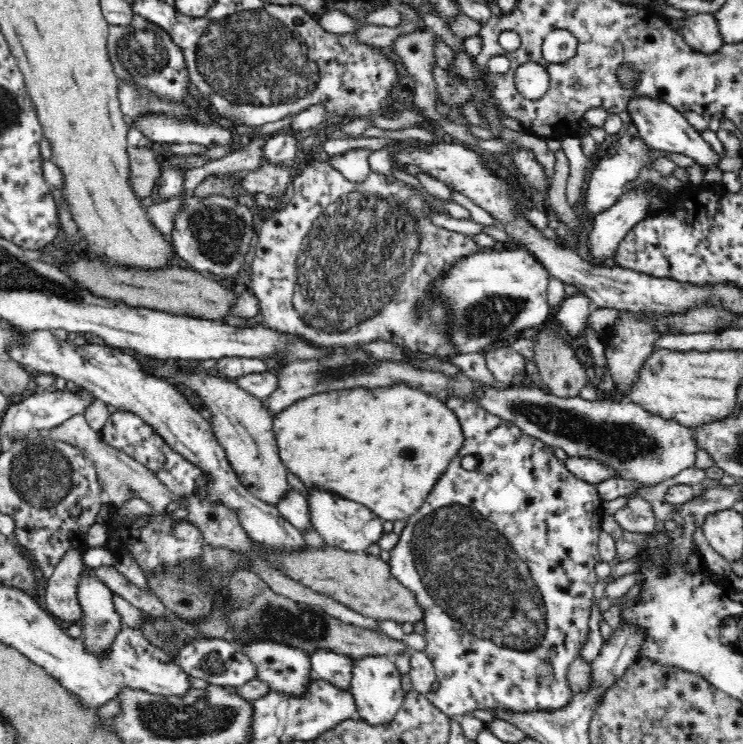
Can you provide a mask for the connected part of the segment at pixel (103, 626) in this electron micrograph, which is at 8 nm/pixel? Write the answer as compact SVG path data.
M82 576L79 595L84 609L84 614L79 620L85 631L83 636L96 647L108 644L112 636L116 636L121 629L122 621L113 608L110 589L102 581Z

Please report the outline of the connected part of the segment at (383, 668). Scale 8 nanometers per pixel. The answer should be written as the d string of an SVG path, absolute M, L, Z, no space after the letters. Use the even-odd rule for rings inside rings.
M366 654L352 660L352 676L349 688L359 705L361 720L370 724L382 724L392 717L403 706L407 693L402 691L402 672L394 663L394 657L387 654Z

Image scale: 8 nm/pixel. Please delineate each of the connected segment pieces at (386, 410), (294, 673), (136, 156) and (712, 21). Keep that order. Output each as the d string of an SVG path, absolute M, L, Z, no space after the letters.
M394 384L394 386L384 386L384 388L382 386L378 386L378 388L344 388L308 396L298 400L284 411L275 414L275 433L279 444L279 453L286 467L298 474L306 485L324 484L324 488L332 488L332 490L340 492L342 496L348 496L350 500L360 500L362 504L368 504L368 508L372 508L384 521L408 518L422 507L431 491L434 490L436 483L445 475L444 472L447 472L448 468L455 463L455 460L460 458L460 452L464 448L464 443L467 442L467 435L462 424L460 424L459 416L456 411L452 410L451 406L448 406L447 399L442 400L436 398L436 396L428 396L424 390L420 390L420 388L414 390L408 384Z
M256 643L242 649L255 662L258 677L269 682L272 690L297 692L313 677L309 656L304 651L280 643Z
M127 145L128 185L134 196L139 199L149 196L154 190L154 183L161 175L155 158L155 151L150 147L134 147Z
M691 13L685 21L678 21L680 34L698 52L715 55L726 44L715 13Z

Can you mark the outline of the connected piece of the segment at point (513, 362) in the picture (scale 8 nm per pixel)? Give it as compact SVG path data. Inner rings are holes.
M502 346L488 350L485 354L487 367L492 374L504 385L506 385L514 374L525 368L524 356L520 356L513 347Z

